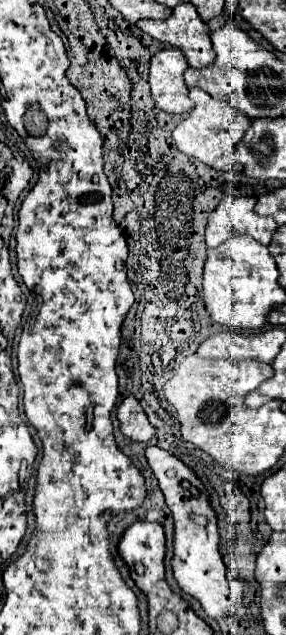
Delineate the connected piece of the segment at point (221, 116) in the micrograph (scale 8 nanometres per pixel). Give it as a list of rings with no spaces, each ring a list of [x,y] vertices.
[[[191,88],[189,98],[195,102],[195,106],[189,116],[181,120],[179,126],[173,130],[173,140],[177,148],[183,154],[193,156],[215,170],[243,170],[243,166],[235,160],[235,144],[251,126],[251,118],[235,110],[227,98],[211,98],[211,94],[199,88]]]

